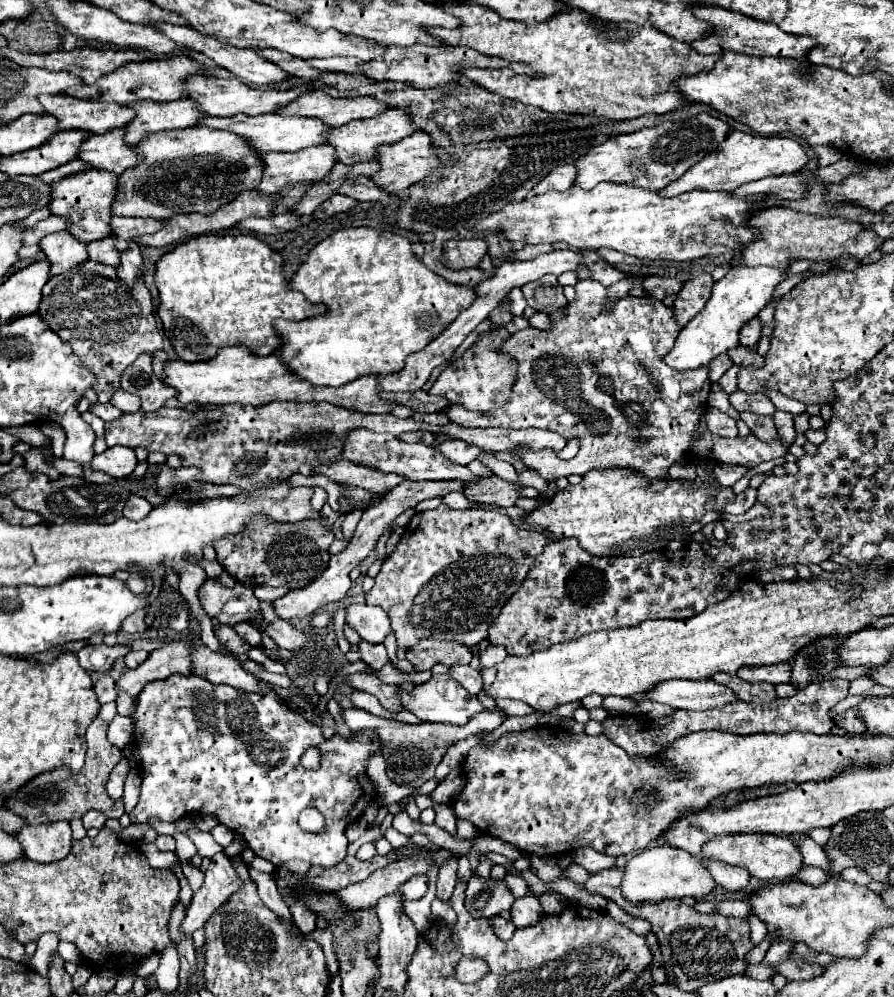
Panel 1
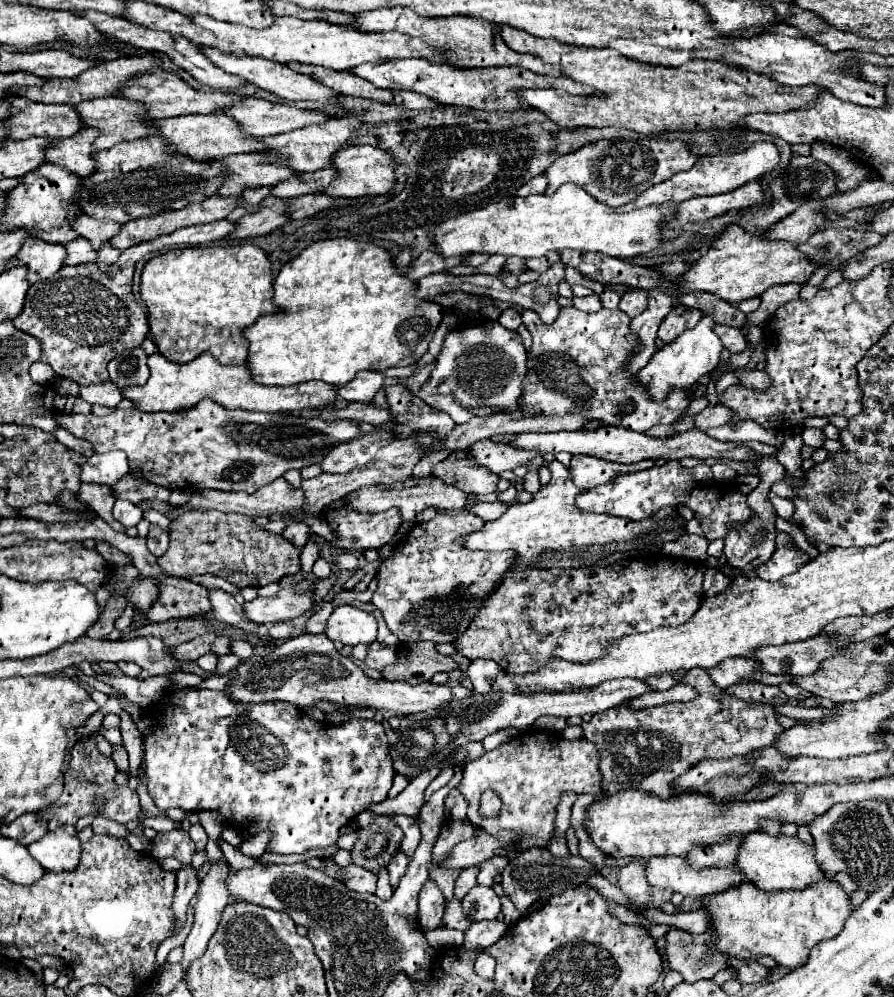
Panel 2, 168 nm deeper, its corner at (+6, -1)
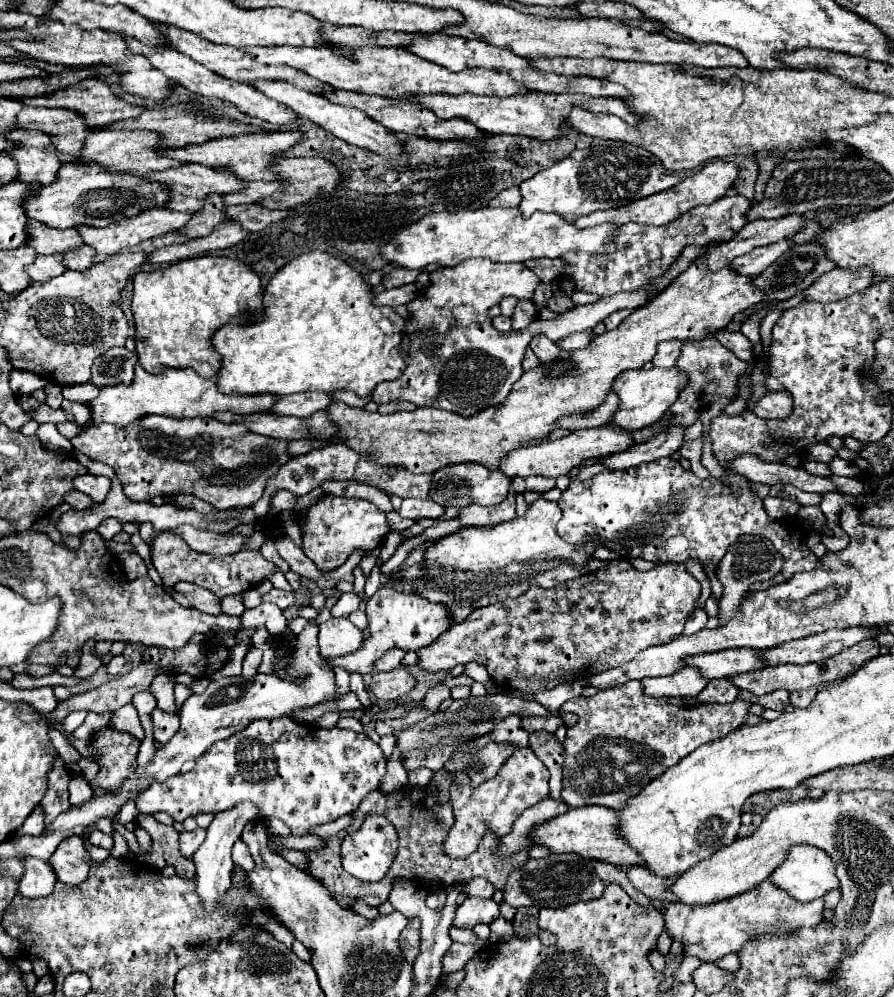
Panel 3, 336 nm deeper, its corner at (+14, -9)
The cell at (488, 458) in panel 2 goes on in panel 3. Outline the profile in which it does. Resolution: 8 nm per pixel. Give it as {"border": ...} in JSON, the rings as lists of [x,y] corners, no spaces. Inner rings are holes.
{"border":[[[608,425],[600,427],[600,429],[584,429],[584,431],[576,431],[570,433],[568,437],[556,439],[556,441],[548,441],[548,443],[540,443],[536,447],[520,447],[510,451],[508,455],[504,455],[500,459],[500,471],[506,477],[530,477],[530,475],[544,475],[544,477],[560,477],[560,475],[568,475],[576,465],[580,465],[584,459],[590,457],[600,457],[600,455],[612,455],[612,453],[620,453],[626,451],[634,441],[624,435],[624,433],[614,433]]]}

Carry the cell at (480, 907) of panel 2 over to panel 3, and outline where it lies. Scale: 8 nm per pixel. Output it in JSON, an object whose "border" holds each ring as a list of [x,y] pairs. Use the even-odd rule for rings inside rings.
{"border":[[[466,897],[466,901],[458,907],[454,925],[472,929],[478,923],[492,923],[500,915],[498,903],[492,899],[480,899],[480,897]]]}

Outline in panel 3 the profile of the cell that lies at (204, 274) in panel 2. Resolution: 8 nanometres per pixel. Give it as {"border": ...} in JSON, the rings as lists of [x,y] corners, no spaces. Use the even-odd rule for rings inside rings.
{"border":[[[194,257],[172,263],[154,271],[140,271],[134,275],[132,315],[136,321],[136,353],[138,363],[148,373],[160,373],[168,367],[192,367],[202,377],[214,377],[220,371],[220,355],[212,345],[212,335],[238,313],[262,313],[262,285],[260,277],[242,261],[230,257]]]}

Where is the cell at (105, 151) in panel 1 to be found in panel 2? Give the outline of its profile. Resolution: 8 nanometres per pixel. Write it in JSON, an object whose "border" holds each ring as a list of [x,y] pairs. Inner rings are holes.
{"border":[[[84,127],[74,137],[50,139],[46,147],[46,163],[60,165],[74,175],[88,177],[94,171],[94,139],[100,131]]]}

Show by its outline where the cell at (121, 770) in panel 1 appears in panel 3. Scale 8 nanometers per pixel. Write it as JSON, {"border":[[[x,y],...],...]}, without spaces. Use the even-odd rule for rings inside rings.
{"border":[[[102,727],[92,735],[92,745],[102,751],[98,761],[100,771],[94,777],[94,785],[118,793],[124,781],[136,771],[136,755],[140,741],[130,733]]]}

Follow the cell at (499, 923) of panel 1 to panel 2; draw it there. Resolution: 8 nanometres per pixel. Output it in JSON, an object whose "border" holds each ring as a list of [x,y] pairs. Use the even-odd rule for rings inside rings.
{"border":[[[478,921],[468,927],[464,933],[464,949],[472,947],[490,947],[506,933],[506,923],[502,921]]]}

